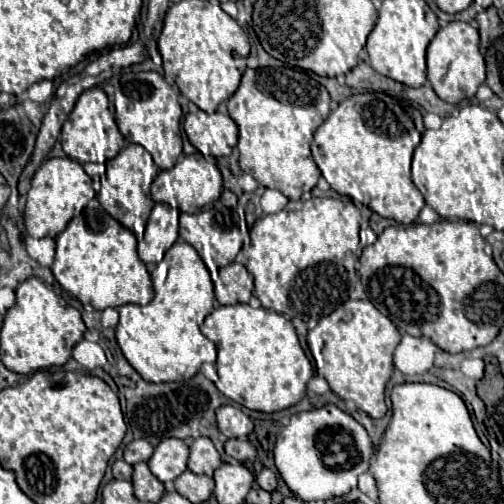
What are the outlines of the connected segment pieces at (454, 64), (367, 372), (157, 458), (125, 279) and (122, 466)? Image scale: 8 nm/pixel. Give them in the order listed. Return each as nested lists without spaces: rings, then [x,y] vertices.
[[[450,22],[444,28],[440,28],[426,50],[426,62],[426,74],[432,88],[440,98],[444,98],[444,102],[450,104],[472,100],[478,86],[486,80],[484,56],[478,50],[478,30],[466,22]]]
[[[348,300],[338,306],[332,314],[324,316],[314,330],[308,332],[308,348],[314,356],[315,370],[324,376],[330,384],[330,390],[336,392],[342,400],[352,400],[360,410],[364,410],[370,418],[382,418],[386,414],[384,404],[384,388],[392,376],[392,354],[400,342],[400,332],[394,322],[384,316],[370,300]]]
[[[166,438],[154,448],[148,466],[150,472],[162,484],[172,484],[186,470],[186,462],[188,462],[188,446],[178,438]]]
[[[84,210],[78,218],[72,218],[66,230],[56,238],[56,256],[52,264],[52,272],[60,286],[68,290],[72,296],[76,296],[82,304],[90,304],[96,310],[104,308],[118,308],[122,304],[148,304],[154,296],[154,288],[150,282],[150,274],[144,266],[144,262],[136,254],[136,236],[116,222],[106,210]]]
[[[116,460],[112,464],[112,472],[114,472],[114,478],[122,478],[122,480],[130,480],[132,478],[132,466],[126,464],[124,460]]]

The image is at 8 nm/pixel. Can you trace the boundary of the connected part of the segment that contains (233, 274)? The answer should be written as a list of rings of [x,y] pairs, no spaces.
[[[230,262],[228,266],[220,268],[218,274],[220,279],[214,282],[214,291],[220,305],[250,300],[254,288],[253,277],[242,264]]]

